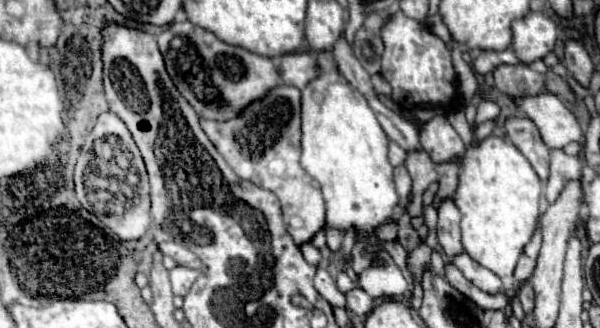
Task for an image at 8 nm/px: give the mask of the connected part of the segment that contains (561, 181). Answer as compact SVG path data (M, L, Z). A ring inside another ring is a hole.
M552 150L550 178L546 182L546 200L552 204L570 180L580 180L580 170L582 170L582 162L576 156L568 156L562 150Z

